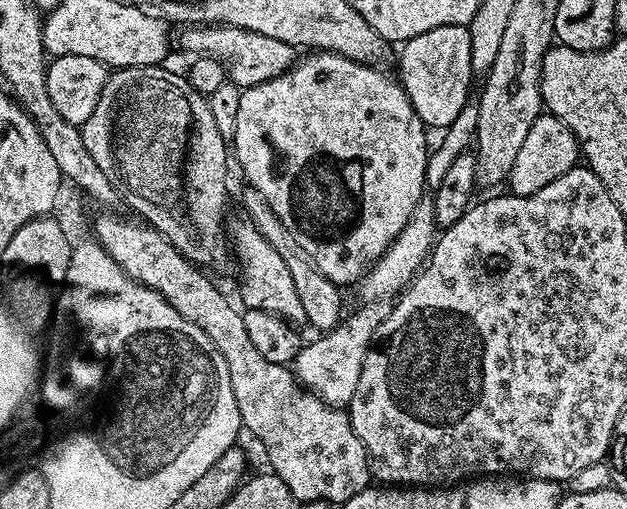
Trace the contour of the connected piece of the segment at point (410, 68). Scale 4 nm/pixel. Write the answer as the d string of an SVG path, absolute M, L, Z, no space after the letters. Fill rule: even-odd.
M466 25L433 27L416 37L402 42L403 54L399 57L399 77L415 114L424 126L432 130L446 130L469 104L467 92L471 89L471 41ZM432 125L432 126L431 126Z

